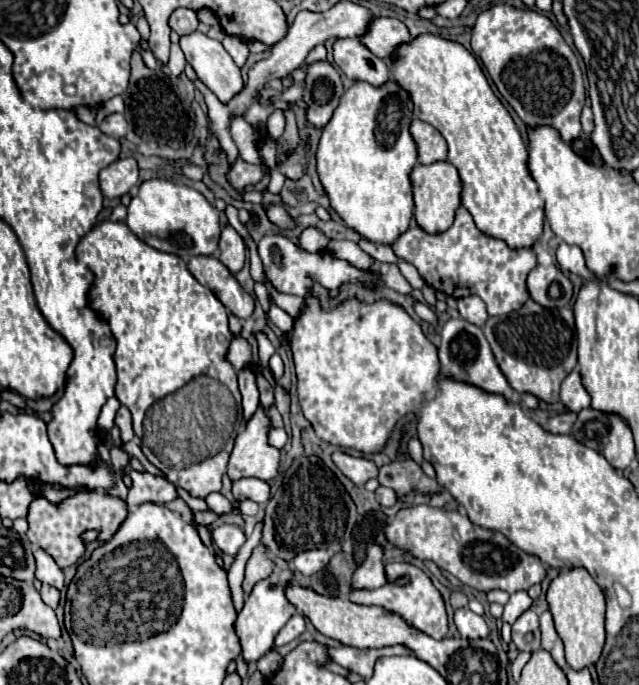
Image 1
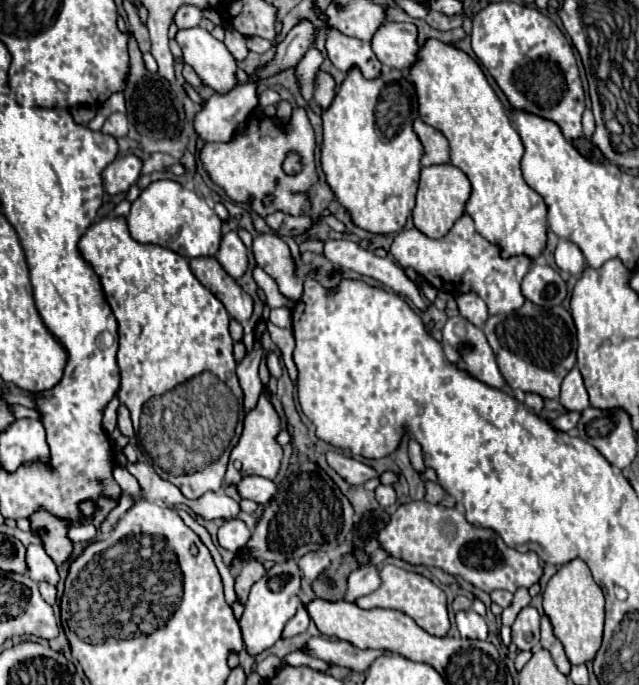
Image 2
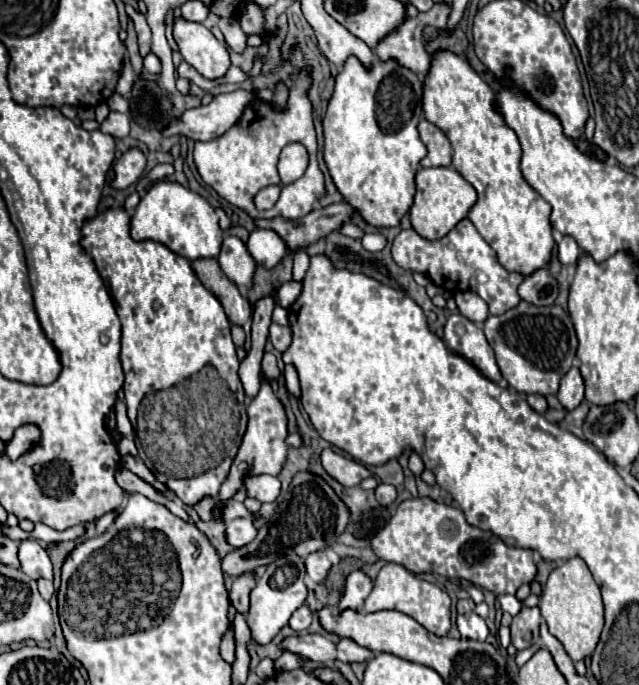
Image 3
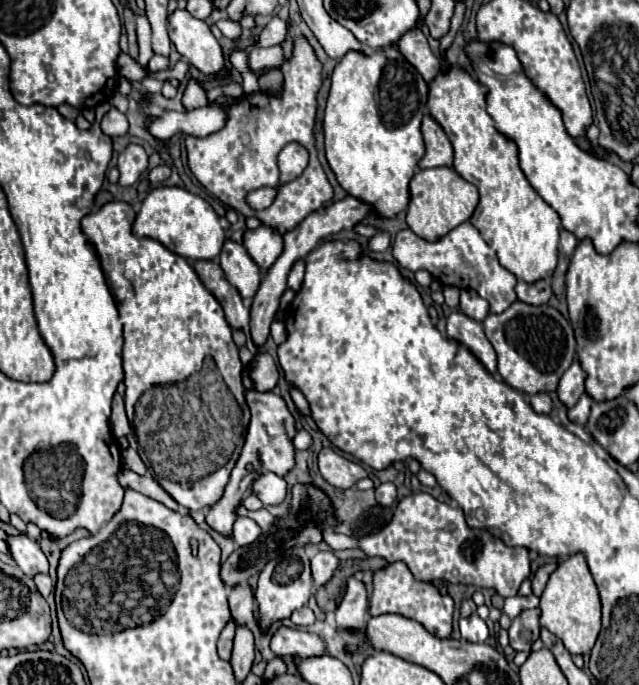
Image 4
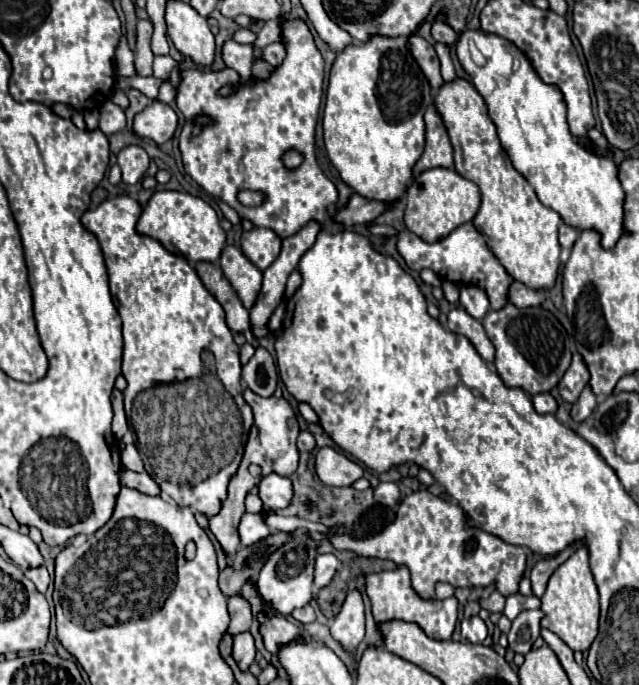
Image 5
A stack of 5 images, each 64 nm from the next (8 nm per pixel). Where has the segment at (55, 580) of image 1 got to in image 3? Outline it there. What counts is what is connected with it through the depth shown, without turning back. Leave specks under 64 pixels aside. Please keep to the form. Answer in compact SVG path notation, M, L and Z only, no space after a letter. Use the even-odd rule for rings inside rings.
M36 540L18 542L18 558L20 558L20 570L30 578L52 580L52 562L46 550Z

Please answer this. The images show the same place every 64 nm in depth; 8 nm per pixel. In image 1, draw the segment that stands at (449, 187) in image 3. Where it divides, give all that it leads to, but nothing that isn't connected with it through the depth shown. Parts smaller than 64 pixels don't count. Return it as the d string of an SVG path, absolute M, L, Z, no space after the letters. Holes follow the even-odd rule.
M436 162L430 166L418 164L412 172L412 186L414 186L414 218L418 226L428 234L440 234L446 232L456 216L456 210L460 206L460 174L450 162Z

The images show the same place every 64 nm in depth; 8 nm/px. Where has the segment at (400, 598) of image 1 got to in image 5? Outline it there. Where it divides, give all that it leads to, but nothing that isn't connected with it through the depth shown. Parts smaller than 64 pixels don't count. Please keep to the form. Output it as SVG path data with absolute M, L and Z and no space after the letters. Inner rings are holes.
M398 566L396 570L384 570L376 574L366 576L366 596L372 604L372 614L376 622L390 622L390 620L402 620L402 622L416 622L424 634L428 634L434 640L450 640L456 620L458 620L458 600L446 598L446 600L422 600L416 596L410 584L410 572L406 566Z

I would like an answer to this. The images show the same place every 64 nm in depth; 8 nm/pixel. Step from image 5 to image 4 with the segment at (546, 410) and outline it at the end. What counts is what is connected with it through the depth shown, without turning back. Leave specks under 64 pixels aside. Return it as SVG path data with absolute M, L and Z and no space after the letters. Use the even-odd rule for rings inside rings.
M534 394L530 396L530 404L538 414L548 414L552 410L552 400L546 394Z

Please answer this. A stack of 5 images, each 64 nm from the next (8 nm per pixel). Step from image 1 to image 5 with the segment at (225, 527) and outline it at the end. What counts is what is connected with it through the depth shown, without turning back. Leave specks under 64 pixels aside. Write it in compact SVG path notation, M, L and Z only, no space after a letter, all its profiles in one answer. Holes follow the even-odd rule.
M266 510L258 512L258 514L246 512L240 522L238 532L240 532L242 546L252 546L252 544L268 538L272 532L270 532L270 526L266 524Z

